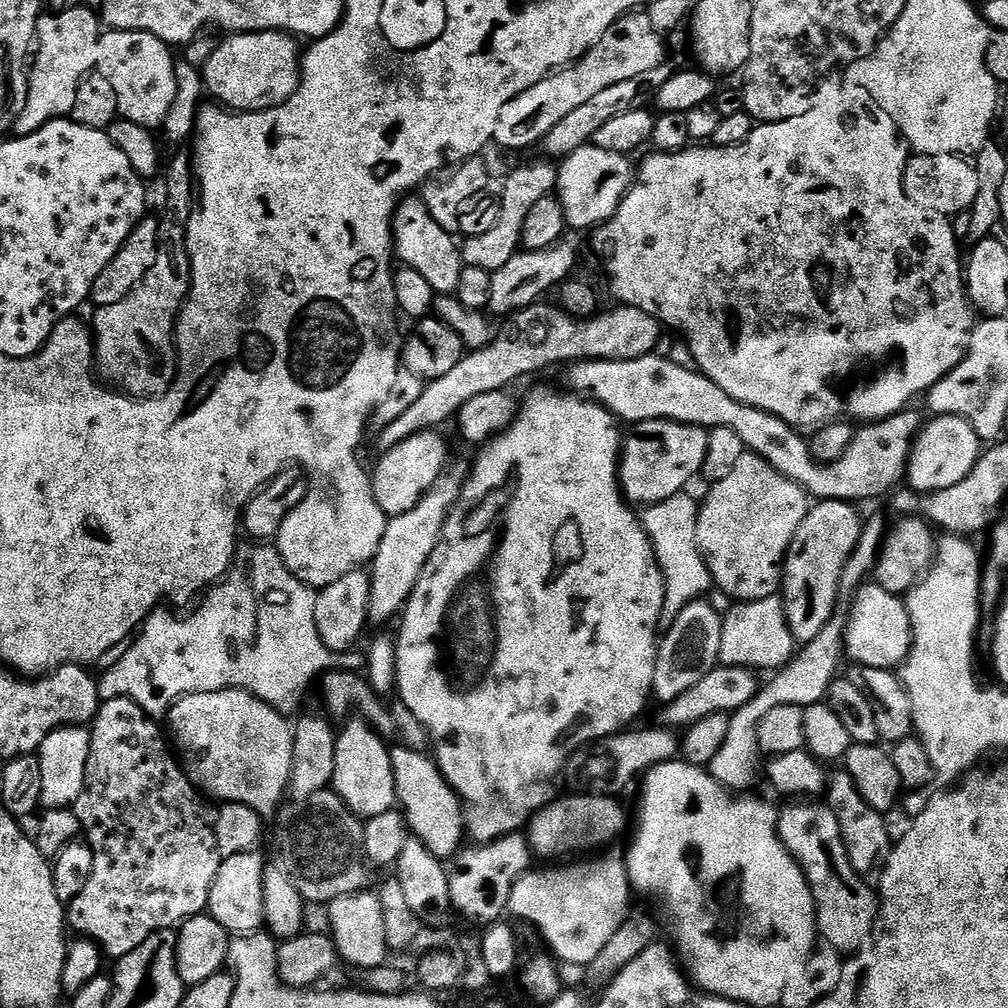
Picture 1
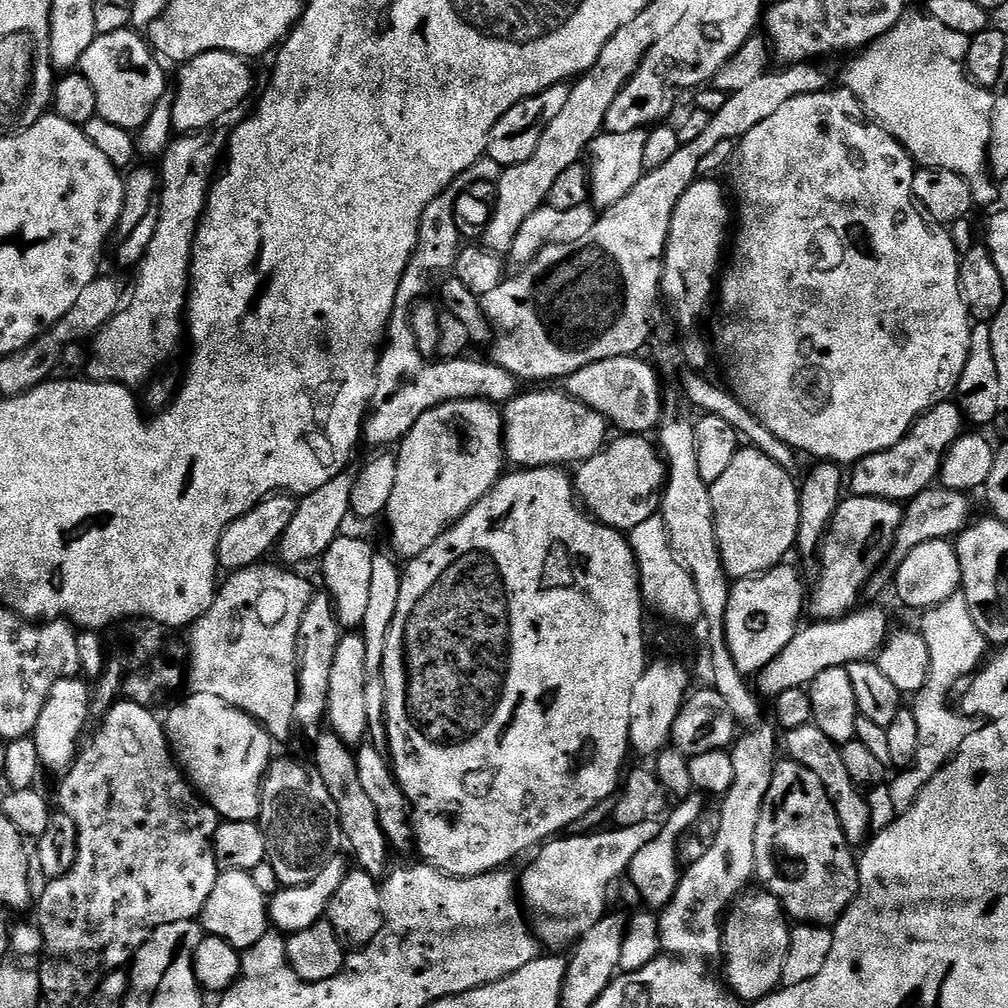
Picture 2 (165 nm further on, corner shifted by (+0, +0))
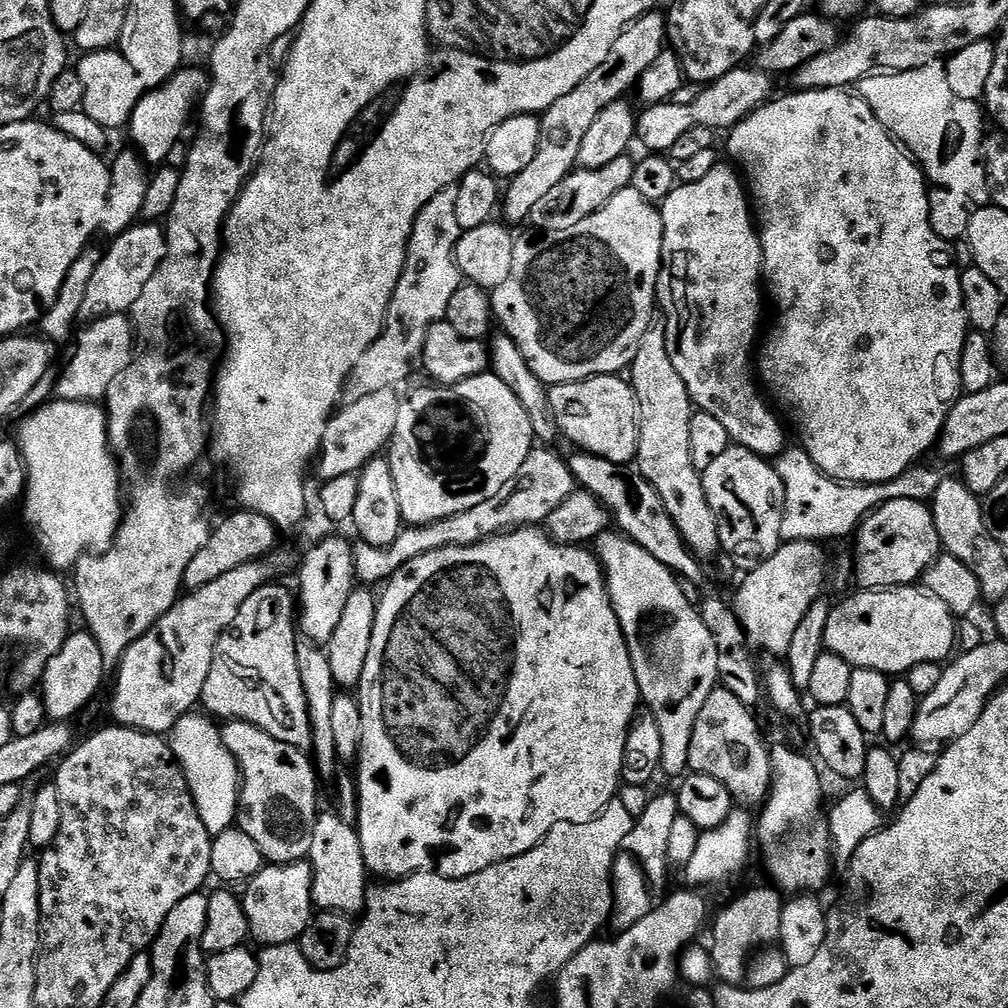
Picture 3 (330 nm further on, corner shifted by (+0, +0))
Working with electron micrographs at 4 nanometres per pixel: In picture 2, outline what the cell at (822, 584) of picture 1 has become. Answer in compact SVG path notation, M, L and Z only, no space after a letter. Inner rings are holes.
M853 495L841 499L832 519L832 525L828 527L828 534L824 537L824 547L820 550L818 561L820 577L816 580L816 589L813 592L811 589L810 592L810 612L812 608L813 614L816 615L813 617L817 621L840 620L861 603L864 587L883 564L884 558L890 554L900 529L900 523L903 521L904 508L895 500L879 500Z

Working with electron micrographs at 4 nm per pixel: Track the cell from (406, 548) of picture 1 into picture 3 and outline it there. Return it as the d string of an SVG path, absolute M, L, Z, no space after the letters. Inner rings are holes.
M491 370L457 384L428 387L432 388L414 393L404 405L399 405L390 445L400 518L408 526L438 522L474 510L474 506L482 506L482 502L494 498L498 490L508 487L518 470L522 470L522 462L526 462L534 450L530 414L522 410L522 402L518 402L514 390Z

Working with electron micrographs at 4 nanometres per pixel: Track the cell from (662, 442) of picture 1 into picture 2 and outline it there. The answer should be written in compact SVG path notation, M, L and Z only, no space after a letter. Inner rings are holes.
M620 434L617 437L575 469L574 483L577 497L591 515L600 523L628 534L634 526L661 511L666 461L659 447L643 435Z

